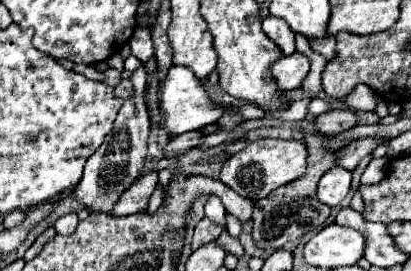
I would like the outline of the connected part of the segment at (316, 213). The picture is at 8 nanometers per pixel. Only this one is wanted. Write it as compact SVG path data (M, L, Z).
M303 129L303 133L305 133L305 139L307 139L307 151L309 151L305 175L299 177L297 181L291 181L289 185L283 185L281 189L275 189L273 193L269 193L269 197L255 203L255 209L253 209L253 241L261 249L269 249L269 247L281 249L287 241L297 241L299 237L317 231L329 217L329 207L323 205L321 201L317 201L315 189L317 189L319 177L335 165L335 157L333 157L333 151L327 151L323 147L325 137L315 137L313 133L309 133L305 129Z

